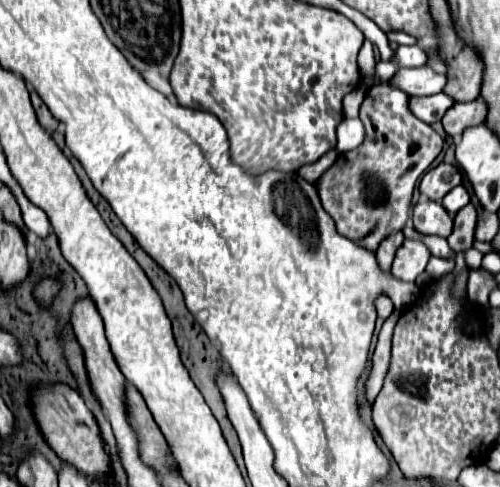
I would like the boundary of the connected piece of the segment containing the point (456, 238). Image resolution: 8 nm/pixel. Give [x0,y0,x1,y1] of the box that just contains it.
[447,204,477,252]

